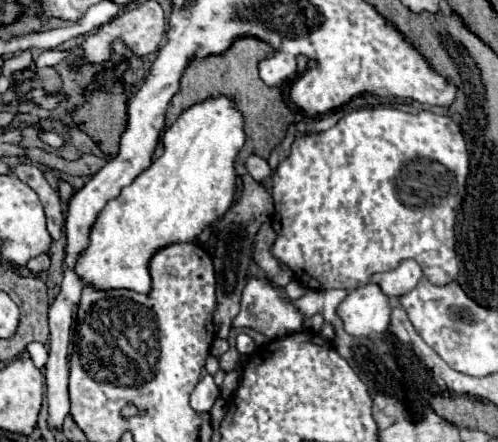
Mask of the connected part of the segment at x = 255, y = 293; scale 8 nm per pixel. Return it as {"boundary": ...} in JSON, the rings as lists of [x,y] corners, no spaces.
{"boundary":[[[249,278],[245,288],[243,288],[243,298],[241,298],[241,312],[235,316],[233,326],[249,326],[255,332],[261,332],[269,340],[283,338],[291,332],[299,332],[303,328],[303,316],[297,312],[293,304],[283,300],[279,296],[279,288],[271,286],[265,278]]]}

